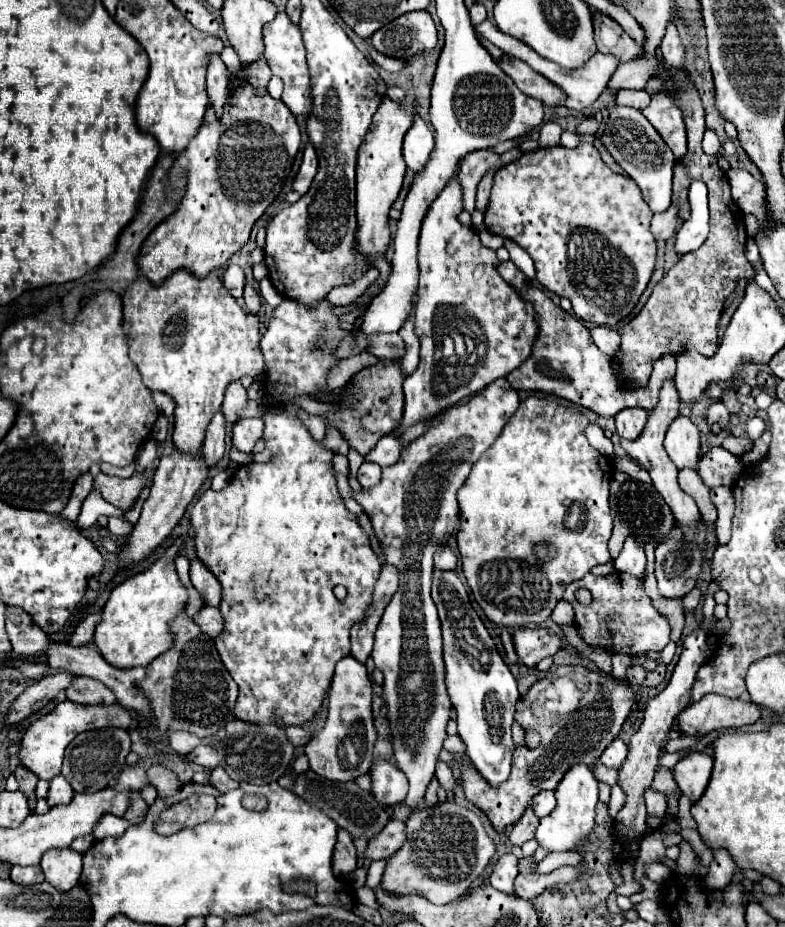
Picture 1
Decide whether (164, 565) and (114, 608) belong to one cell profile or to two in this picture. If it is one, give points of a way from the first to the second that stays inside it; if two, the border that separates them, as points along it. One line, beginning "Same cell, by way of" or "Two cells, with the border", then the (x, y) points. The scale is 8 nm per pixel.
Same cell, by way of (159, 593), (118, 600)

